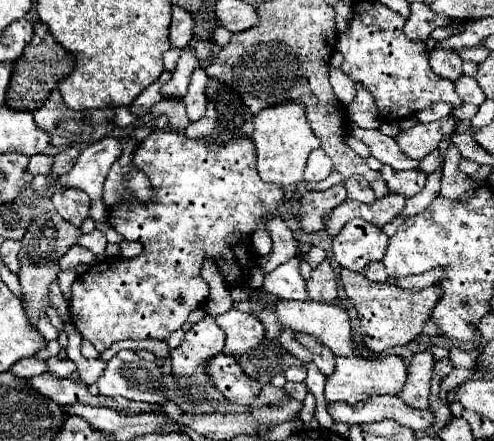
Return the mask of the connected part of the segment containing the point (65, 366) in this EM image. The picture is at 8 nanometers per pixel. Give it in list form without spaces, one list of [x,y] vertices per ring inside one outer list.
[[[51,357],[45,361],[47,363],[47,373],[55,375],[55,377],[69,377],[75,371],[75,363],[69,359],[59,359],[59,357]]]

